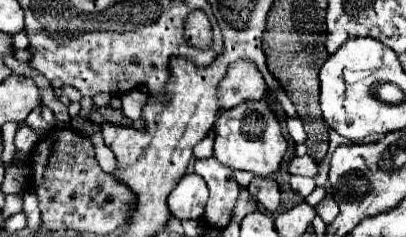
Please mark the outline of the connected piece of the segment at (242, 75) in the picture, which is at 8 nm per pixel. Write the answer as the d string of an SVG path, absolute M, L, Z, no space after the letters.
M249 61L235 63L217 87L217 101L223 111L233 109L247 101L259 101L265 97L265 81L257 67Z

